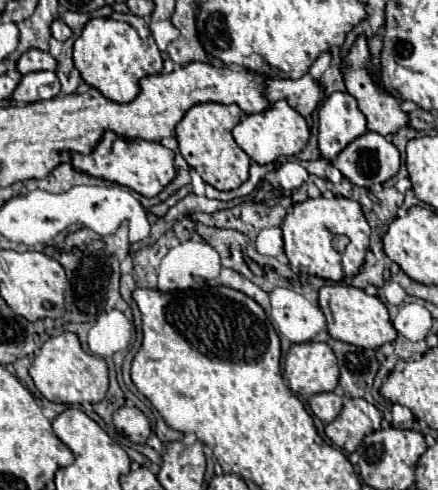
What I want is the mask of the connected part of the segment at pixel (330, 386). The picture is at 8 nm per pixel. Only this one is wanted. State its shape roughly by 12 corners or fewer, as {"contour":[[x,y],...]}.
{"contour":[[293,343],[283,371],[305,399],[333,391],[337,359],[327,343]]}

